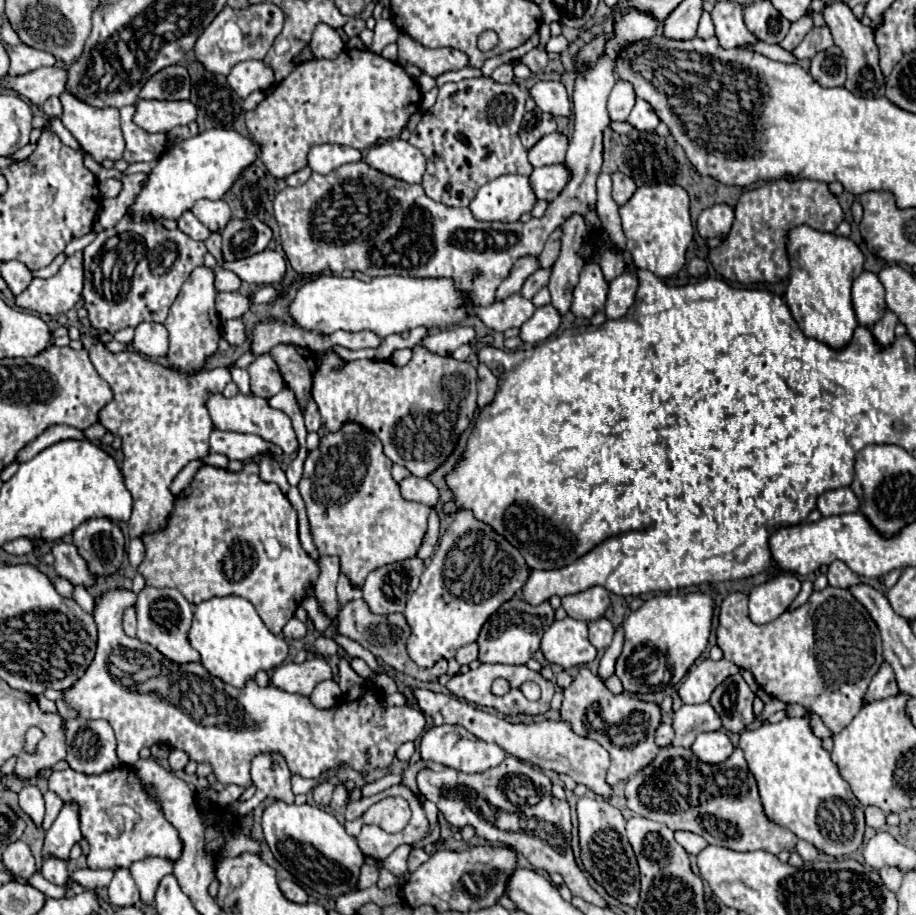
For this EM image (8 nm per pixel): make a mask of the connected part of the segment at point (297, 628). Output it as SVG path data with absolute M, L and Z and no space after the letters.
M290 618L282 632L284 632L284 636L290 636L290 638L302 638L302 636L306 636L306 626L298 618Z

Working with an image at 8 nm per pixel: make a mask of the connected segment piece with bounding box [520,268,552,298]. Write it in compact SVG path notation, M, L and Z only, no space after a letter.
M538 268L532 276L528 276L528 278L526 278L526 282L524 282L524 286L522 286L520 294L522 294L524 298L532 298L538 290L542 290L542 288L548 284L550 272L552 272L550 268Z

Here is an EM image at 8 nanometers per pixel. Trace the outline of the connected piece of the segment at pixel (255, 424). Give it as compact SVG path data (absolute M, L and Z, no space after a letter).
M216 392L216 394L208 396L206 408L208 408L210 418L214 422L214 428L218 428L218 430L256 434L256 436L280 446L284 450L284 454L292 454L292 452L298 450L298 440L296 440L290 418L282 410L270 408L268 402L264 398L260 398L260 396L238 393L238 396L234 396L234 398L224 398L220 392Z

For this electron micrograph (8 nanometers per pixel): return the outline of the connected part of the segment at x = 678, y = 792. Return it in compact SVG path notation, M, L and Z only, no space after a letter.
M666 746L658 752L658 756L646 768L642 768L634 778L630 778L626 782L624 796L626 796L626 806L634 814L650 818L654 822L662 822L674 832L676 830L696 832L696 834L708 838L714 846L724 846L724 848L738 850L738 852L766 850L766 852L778 854L782 850L792 852L796 846L796 840L798 840L796 836L792 836L792 832L788 832L786 828L780 828L778 824L772 824L764 816L758 788L756 788L756 780L746 766L742 750L734 750L734 754L726 762L710 766L710 764L696 760L696 756L688 748Z

